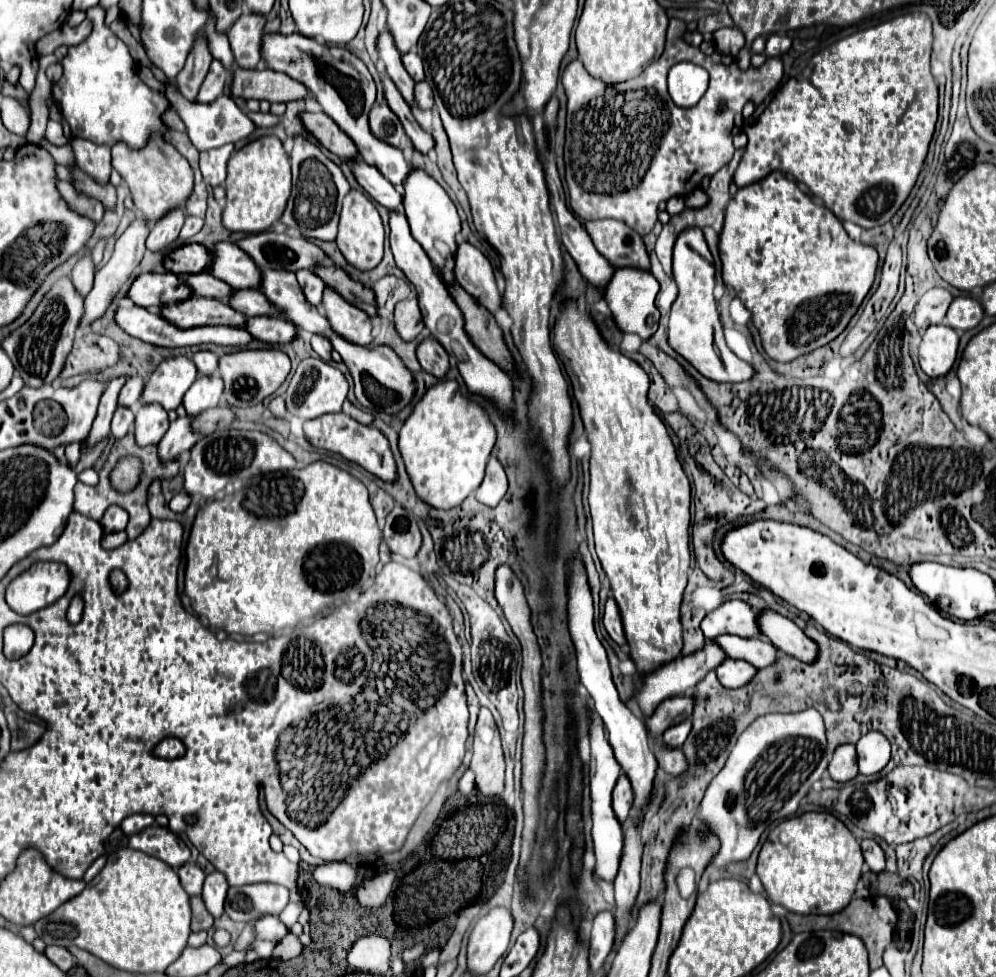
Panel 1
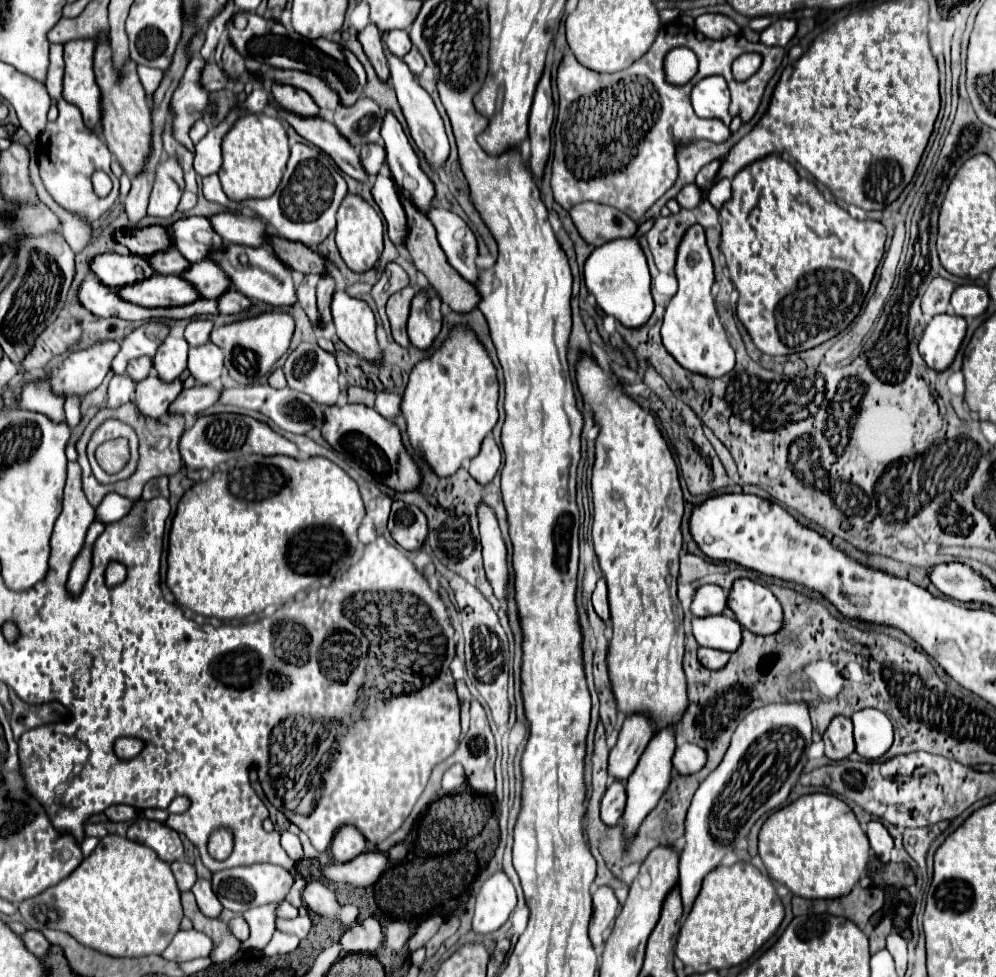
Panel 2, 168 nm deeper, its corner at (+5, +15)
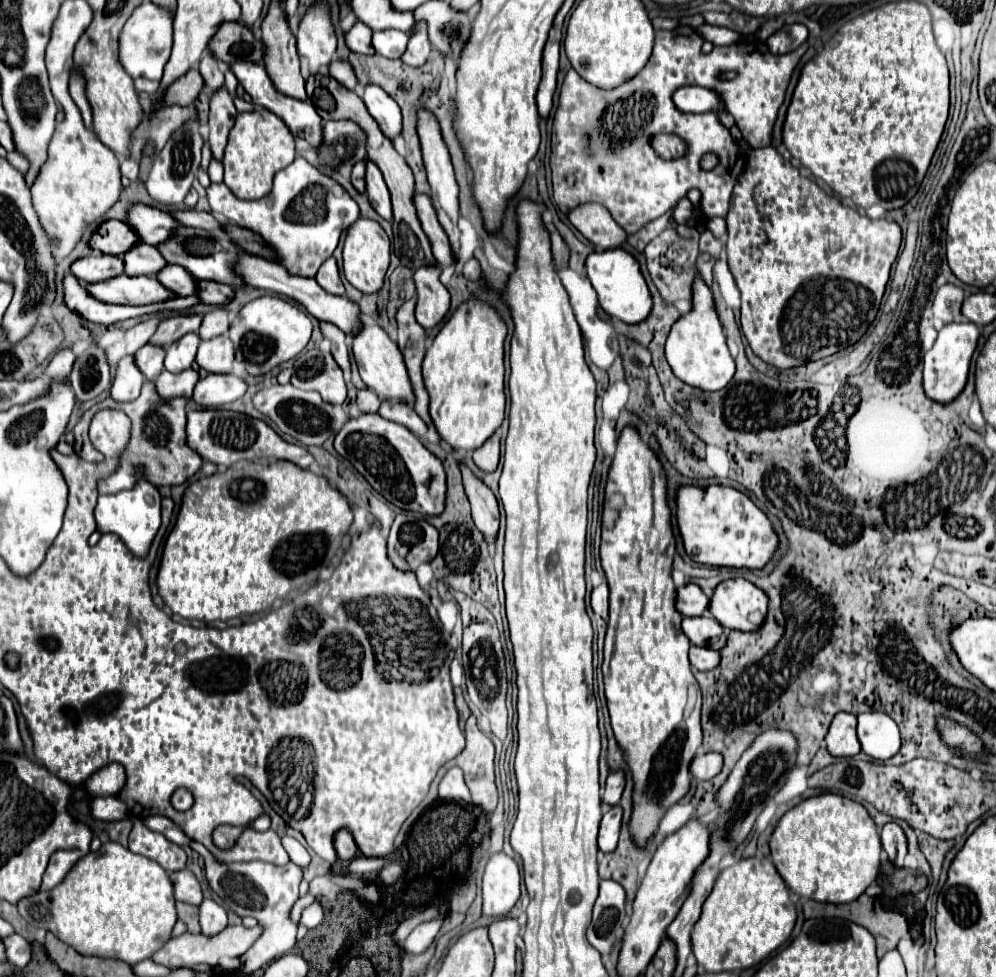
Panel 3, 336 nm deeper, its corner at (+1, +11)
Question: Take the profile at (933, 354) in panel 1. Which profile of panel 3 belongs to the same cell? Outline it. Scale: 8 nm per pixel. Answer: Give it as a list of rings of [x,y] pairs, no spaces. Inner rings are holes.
[[[951,322],[943,326],[933,348],[923,358],[923,388],[925,396],[933,402],[951,404],[965,388],[969,376],[969,364],[979,344],[979,328],[971,322]]]

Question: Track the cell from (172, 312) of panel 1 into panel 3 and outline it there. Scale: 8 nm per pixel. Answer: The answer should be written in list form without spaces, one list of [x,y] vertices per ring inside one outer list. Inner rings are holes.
[[[115,276],[113,280],[101,280],[85,286],[89,294],[109,304],[153,304],[157,300],[169,300],[175,294],[163,288],[153,276]]]

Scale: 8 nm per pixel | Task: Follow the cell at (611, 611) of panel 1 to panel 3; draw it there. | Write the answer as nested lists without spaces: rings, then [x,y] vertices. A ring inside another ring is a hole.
[[[607,582],[599,584],[591,592],[591,608],[595,614],[599,614],[603,620],[607,620],[607,608],[609,608],[609,588]]]

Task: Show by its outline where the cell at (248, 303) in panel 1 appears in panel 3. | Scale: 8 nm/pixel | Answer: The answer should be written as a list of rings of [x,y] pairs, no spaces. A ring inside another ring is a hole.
[[[167,264],[167,268],[161,268],[161,272],[157,274],[157,282],[165,288],[169,288],[175,296],[191,296],[197,294],[197,286],[195,286],[195,278],[185,272],[179,266],[171,266]]]

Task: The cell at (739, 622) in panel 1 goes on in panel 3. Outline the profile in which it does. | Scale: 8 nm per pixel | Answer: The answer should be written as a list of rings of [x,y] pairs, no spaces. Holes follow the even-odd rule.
[[[685,584],[683,588],[677,588],[675,604],[683,616],[701,616],[709,606],[709,598],[697,584]]]

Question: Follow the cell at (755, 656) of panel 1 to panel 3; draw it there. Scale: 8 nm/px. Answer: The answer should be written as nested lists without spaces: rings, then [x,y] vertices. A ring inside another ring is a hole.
[[[709,614],[695,616],[695,618],[683,618],[681,630],[689,638],[689,642],[695,646],[705,646],[713,650],[719,650],[725,646],[725,638],[727,638],[725,630]]]

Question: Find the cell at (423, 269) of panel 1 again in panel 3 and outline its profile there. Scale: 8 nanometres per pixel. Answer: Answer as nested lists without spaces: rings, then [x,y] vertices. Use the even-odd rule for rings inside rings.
[[[367,158],[367,176],[365,176],[365,182],[367,182],[367,196],[369,196],[371,206],[375,208],[375,212],[379,216],[383,216],[385,220],[391,222],[393,220],[391,196],[387,192],[387,186],[385,186],[385,180],[383,180],[381,170],[369,158]]]

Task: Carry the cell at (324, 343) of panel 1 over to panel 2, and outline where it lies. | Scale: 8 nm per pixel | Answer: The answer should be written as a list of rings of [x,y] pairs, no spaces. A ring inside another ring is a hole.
[[[325,274],[317,282],[317,308],[321,310],[321,330],[331,322],[331,296],[335,290],[335,280],[331,274]]]

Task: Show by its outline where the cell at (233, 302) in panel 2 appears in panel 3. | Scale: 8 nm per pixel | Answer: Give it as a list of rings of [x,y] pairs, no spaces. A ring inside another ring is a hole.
[[[199,280],[197,284],[201,284],[201,292],[197,292],[197,296],[205,304],[221,306],[233,298],[233,290],[229,288],[229,284],[217,284],[213,280]]]

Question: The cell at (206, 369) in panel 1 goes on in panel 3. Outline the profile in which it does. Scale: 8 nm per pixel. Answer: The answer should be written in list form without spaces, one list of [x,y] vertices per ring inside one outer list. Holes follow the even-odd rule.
[[[217,306],[213,312],[205,314],[203,318],[203,324],[199,328],[199,336],[203,340],[209,340],[209,338],[215,338],[215,336],[221,336],[221,334],[227,334],[229,332],[229,312],[221,306]]]

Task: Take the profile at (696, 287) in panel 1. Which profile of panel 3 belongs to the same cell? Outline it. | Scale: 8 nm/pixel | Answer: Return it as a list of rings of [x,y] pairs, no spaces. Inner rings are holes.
[[[699,276],[693,284],[693,310],[689,314],[681,316],[673,324],[667,344],[665,344],[665,354],[667,354],[667,362],[673,370],[673,374],[681,382],[685,382],[693,388],[705,390],[705,392],[717,392],[717,390],[725,388],[735,374],[735,362],[729,356],[729,350],[725,344],[725,334],[723,334],[721,322],[715,314],[711,290],[705,286],[705,282]]]

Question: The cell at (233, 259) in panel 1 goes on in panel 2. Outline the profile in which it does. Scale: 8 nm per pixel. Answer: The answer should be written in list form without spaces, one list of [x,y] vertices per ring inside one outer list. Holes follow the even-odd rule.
[[[189,216],[177,220],[169,228],[169,234],[173,236],[173,248],[177,248],[189,262],[209,260],[209,252],[225,248],[225,242],[213,230],[209,218],[203,216]]]

